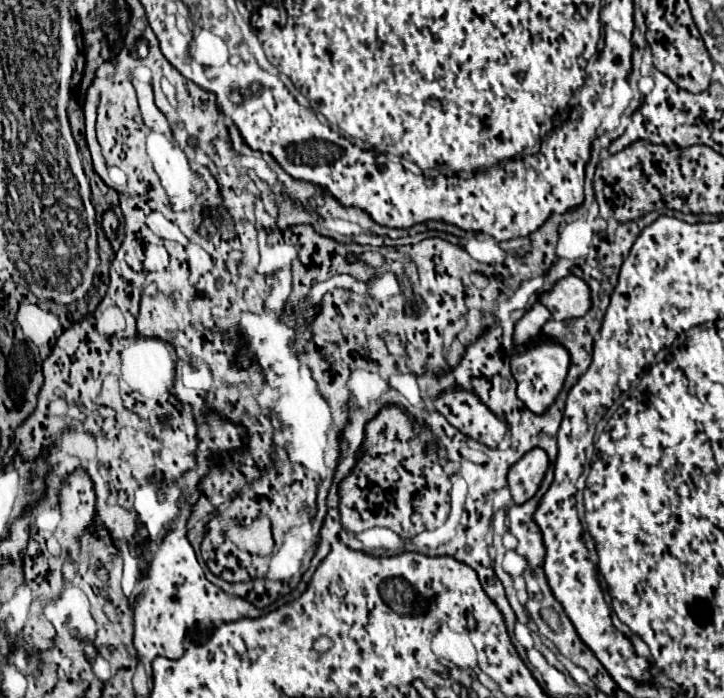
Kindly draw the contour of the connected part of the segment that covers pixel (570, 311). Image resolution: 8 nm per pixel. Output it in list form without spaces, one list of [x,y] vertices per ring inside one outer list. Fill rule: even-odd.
[[[567,276],[559,280],[551,292],[545,292],[539,302],[551,312],[555,320],[569,320],[585,316],[591,302],[591,290],[579,276]]]

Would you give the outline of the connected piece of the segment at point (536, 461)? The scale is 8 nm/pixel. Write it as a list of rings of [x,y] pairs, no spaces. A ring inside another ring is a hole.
[[[541,448],[529,450],[517,464],[511,466],[507,482],[515,504],[525,504],[529,498],[533,498],[545,478],[547,466],[549,458]]]

